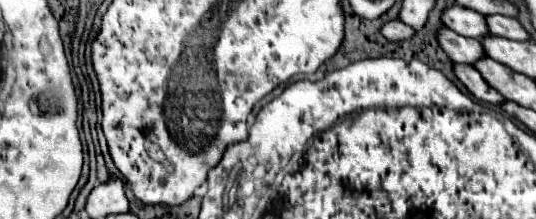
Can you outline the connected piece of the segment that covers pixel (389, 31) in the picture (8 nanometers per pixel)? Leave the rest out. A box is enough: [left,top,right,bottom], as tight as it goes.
[381,20,415,40]

